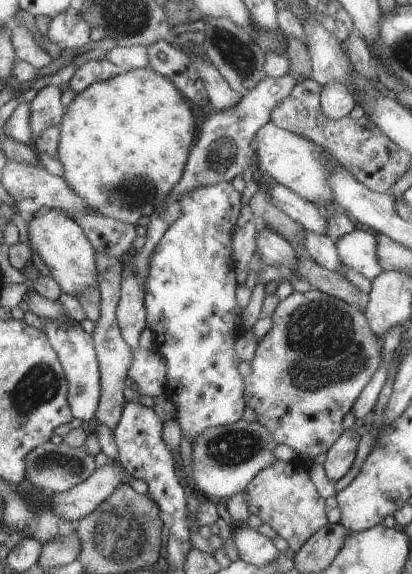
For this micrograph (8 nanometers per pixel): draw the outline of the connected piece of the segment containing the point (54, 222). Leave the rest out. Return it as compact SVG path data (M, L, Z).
M55 208L40 209L26 221L27 243L47 267L61 291L75 297L87 287L97 287L95 251L74 219Z

